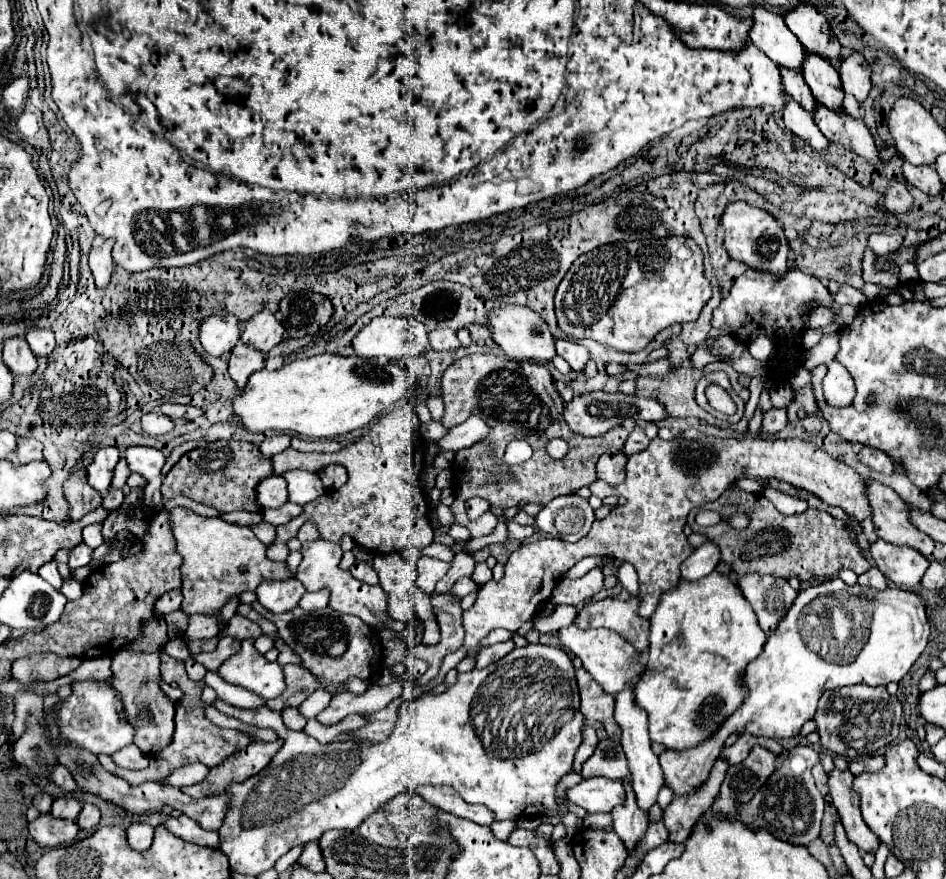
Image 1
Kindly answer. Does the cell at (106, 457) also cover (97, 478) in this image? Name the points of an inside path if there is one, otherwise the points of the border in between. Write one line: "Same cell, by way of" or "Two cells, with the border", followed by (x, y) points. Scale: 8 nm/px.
Same cell, by way of (98, 466)

